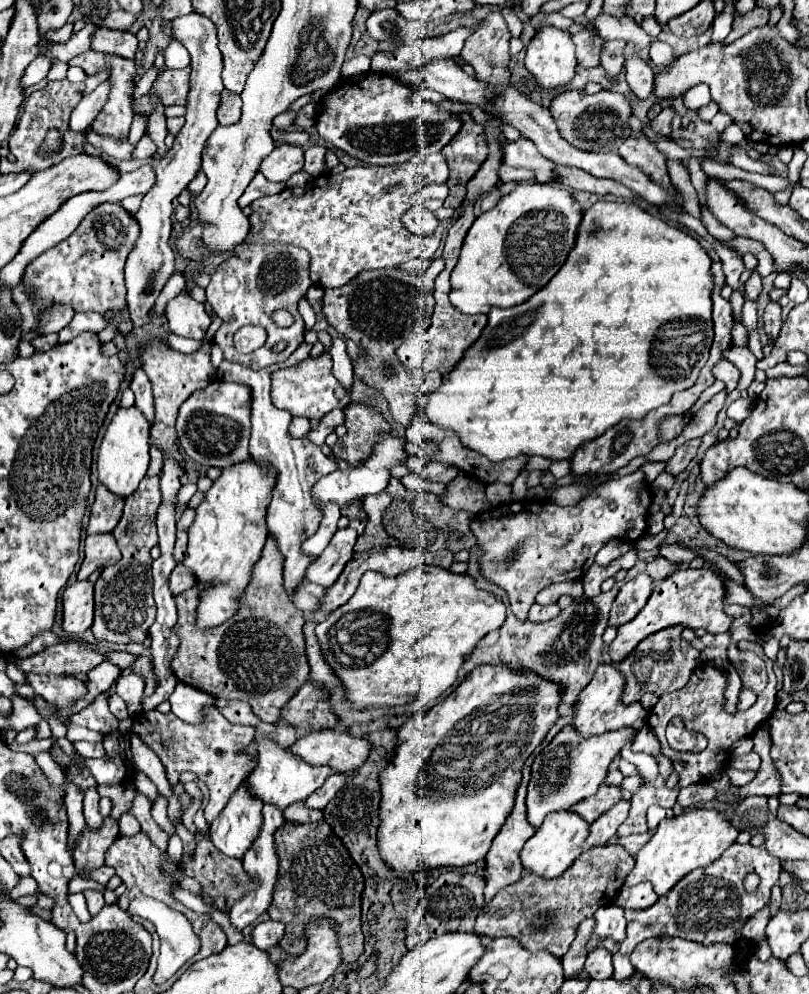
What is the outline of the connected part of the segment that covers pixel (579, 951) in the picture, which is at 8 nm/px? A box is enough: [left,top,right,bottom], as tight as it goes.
[563,918,595,978]

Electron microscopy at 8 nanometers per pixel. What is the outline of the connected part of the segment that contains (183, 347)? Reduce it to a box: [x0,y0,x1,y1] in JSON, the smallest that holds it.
[169,334,201,354]

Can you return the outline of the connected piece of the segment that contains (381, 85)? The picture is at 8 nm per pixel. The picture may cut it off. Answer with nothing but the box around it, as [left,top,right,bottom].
[315,72,461,166]

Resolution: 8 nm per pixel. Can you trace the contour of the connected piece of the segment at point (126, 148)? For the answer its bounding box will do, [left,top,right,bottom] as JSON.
[86,129,133,162]

